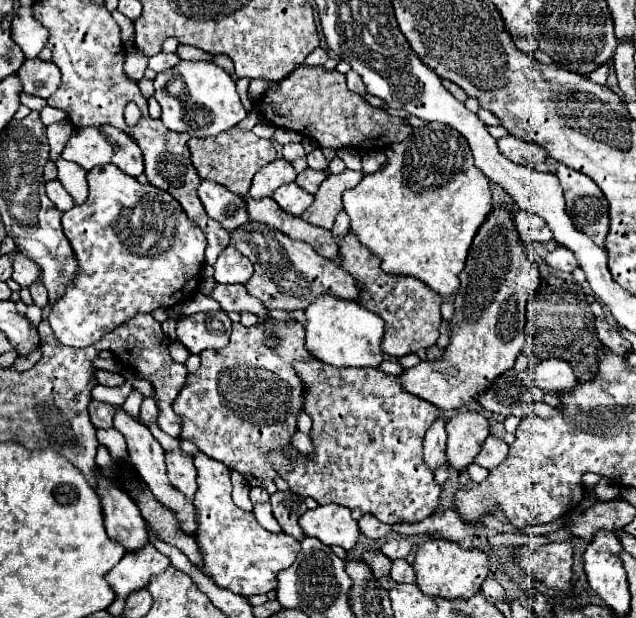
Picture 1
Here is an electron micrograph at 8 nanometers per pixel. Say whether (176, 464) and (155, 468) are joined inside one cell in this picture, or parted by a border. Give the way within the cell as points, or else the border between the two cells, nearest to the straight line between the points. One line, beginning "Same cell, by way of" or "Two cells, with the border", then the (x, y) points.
Two cells, with the border (164, 450), (166, 472), (171, 485), (176, 490), (179, 490), (180, 494), (184, 495), (184, 498), (192, 501)

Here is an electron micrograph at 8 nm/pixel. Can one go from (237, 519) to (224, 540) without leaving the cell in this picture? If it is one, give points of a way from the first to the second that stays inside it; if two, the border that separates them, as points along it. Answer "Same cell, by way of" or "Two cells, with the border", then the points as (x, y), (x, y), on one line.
Same cell, by way of (234, 532)

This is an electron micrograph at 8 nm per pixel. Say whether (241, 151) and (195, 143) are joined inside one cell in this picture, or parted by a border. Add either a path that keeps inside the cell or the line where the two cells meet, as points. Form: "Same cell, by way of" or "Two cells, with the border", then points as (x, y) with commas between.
Same cell, by way of (217, 157)

